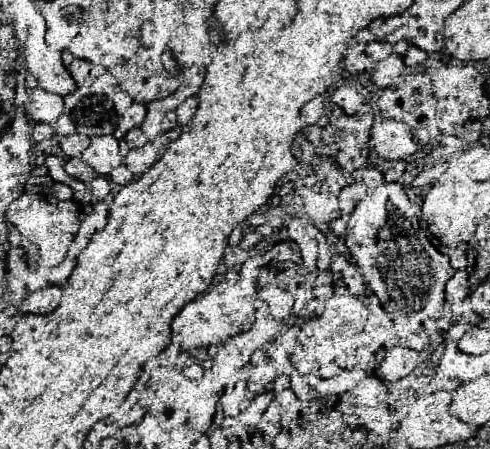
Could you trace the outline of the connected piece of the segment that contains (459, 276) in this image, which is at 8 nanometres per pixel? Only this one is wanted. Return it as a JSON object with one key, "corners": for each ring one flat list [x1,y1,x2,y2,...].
{"corners":[[456,270,454,276,450,278,450,282,446,284,448,290,446,290,446,302,458,302,466,296,468,292,468,272,466,270]]}

